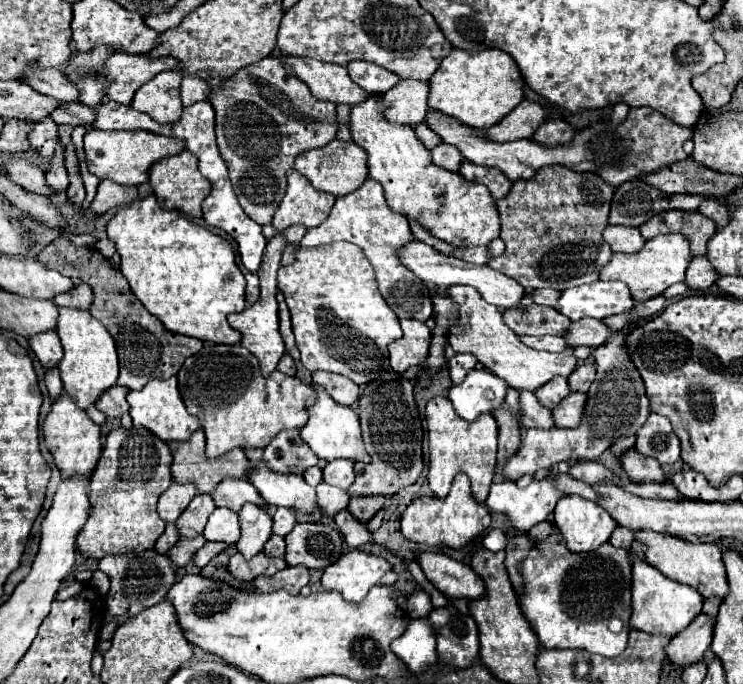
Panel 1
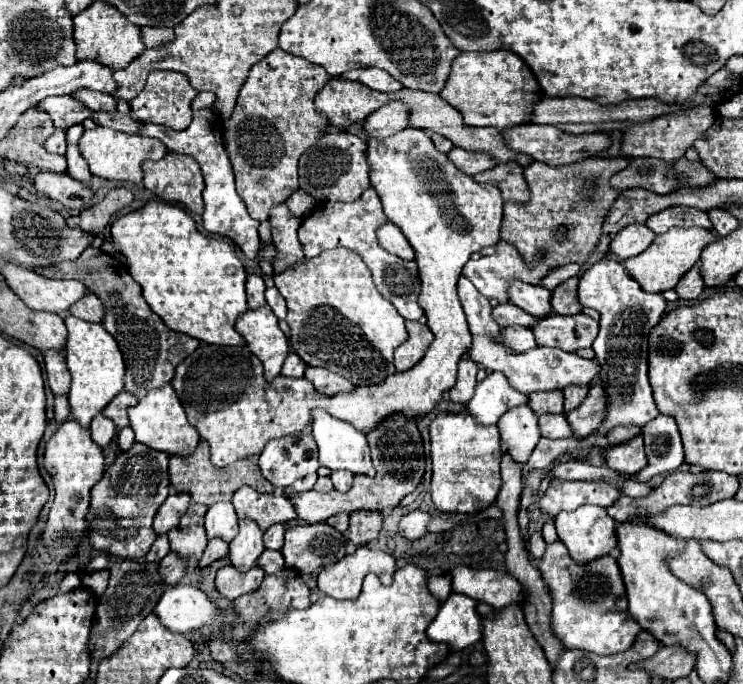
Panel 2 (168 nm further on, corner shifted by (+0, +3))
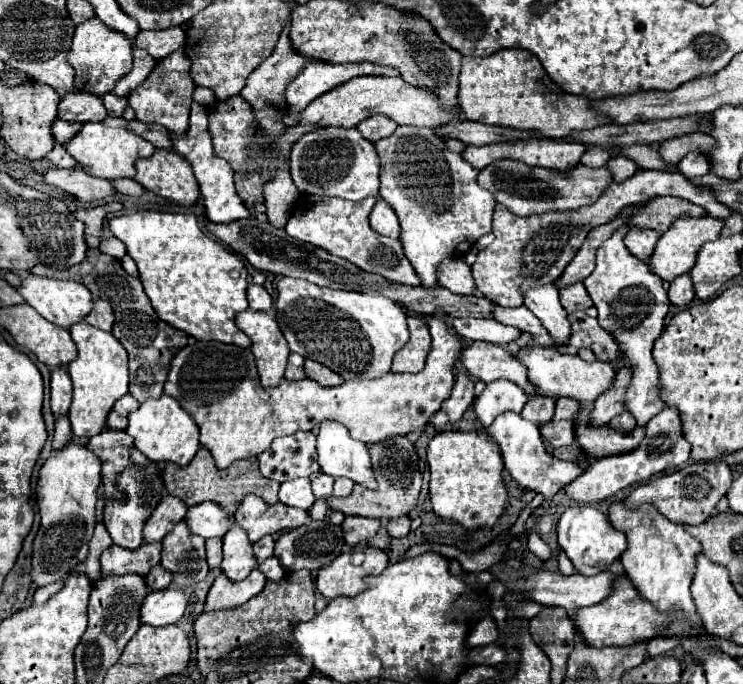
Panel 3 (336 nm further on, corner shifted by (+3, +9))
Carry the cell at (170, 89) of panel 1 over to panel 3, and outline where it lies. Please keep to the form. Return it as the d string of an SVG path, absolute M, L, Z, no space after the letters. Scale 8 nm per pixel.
M175 50L163 60L155 64L151 74L143 84L139 84L129 96L129 106L135 110L135 116L139 122L145 124L161 124L173 134L185 134L189 128L189 106L193 102L193 90L195 82L189 76L191 62L183 50Z

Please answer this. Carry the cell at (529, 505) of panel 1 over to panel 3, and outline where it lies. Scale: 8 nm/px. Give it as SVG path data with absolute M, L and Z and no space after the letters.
M665 408L653 420L647 424L647 434L643 442L637 446L637 450L627 452L627 454L617 454L617 456L607 456L595 460L577 480L567 484L565 492L569 498L575 502L601 502L609 496L615 496L619 490L635 484L649 480L651 476L667 470L667 468L677 468L689 460L691 444L683 436L681 428L681 414L677 408Z

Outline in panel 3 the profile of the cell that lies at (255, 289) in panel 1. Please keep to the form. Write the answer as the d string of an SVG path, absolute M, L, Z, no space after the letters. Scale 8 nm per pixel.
M249 284L247 288L247 298L249 298L249 308L257 310L257 312L269 312L271 310L271 296L263 286L257 284Z

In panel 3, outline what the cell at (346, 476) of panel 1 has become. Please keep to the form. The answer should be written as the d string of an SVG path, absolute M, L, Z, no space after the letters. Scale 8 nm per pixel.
M337 478L335 480L335 490L333 490L333 496L337 498L345 498L353 492L353 482L347 480L347 478Z

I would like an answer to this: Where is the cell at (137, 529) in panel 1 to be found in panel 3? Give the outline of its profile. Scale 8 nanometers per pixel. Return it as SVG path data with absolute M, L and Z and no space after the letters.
M157 464L139 468L139 466L131 466L127 472L123 472L119 476L117 488L121 492L125 492L123 500L113 500L107 502L103 508L103 520L105 526L113 538L113 544L123 546L127 550L137 550L143 544L143 524L145 520L151 516L151 512L155 510L155 506L159 504L159 500L163 498L163 482L161 482L161 472L157 468Z

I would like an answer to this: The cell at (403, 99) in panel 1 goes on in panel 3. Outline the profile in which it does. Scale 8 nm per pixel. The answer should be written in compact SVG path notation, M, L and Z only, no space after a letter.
M371 116L357 126L357 130L369 142L377 142L385 136L391 136L395 132L395 128L397 128L397 124L393 120L387 120L387 116Z

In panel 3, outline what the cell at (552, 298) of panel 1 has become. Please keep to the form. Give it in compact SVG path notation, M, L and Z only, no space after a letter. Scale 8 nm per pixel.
M581 282L559 290L559 296L561 296L561 304L563 304L563 308L567 312L587 310L587 308L593 306L593 300L589 298L589 294L587 294L587 290L585 290L585 286Z

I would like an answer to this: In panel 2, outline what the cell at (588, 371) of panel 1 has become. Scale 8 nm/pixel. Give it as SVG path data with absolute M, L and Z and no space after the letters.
M566 386L564 388L564 412L574 410L574 406L578 406L578 402L582 402L586 394L588 394L586 386Z

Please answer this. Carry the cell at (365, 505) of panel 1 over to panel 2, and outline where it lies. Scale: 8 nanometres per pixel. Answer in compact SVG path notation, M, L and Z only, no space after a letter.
M356 510L350 514L350 528L346 536L356 544L366 544L378 536L382 528L382 512L378 510Z

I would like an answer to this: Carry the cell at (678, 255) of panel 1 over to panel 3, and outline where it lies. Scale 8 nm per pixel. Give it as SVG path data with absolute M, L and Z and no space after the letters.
M701 216L701 218L679 218L671 224L671 228L661 234L657 246L655 246L655 252L651 256L651 260L647 262L649 268L661 276L663 280L675 280L677 276L681 274L687 274L693 266L695 266L695 260L697 260L697 252L699 248L705 244L705 242L711 242L711 240L717 240L719 234L721 234L721 228L723 228L723 222L721 218L713 218L713 216Z

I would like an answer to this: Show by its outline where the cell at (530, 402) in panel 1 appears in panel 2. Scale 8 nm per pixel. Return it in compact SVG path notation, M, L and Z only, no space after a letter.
M542 414L538 416L538 426L546 438L570 438L572 430L562 414Z

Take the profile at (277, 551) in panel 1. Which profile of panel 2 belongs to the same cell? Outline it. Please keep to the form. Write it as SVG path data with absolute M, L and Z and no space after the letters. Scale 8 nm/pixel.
M264 550L262 556L258 558L258 566L262 566L266 574L276 574L278 570L284 568L282 552L280 550Z

